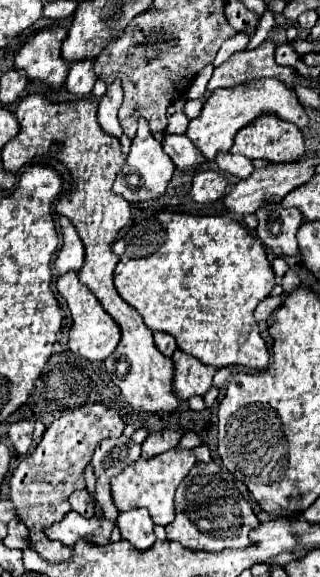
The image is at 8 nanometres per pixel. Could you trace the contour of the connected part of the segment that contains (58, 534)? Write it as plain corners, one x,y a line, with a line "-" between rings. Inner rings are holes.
72,510
64,516
64,520
60,520
58,524
52,524
46,530
46,536
50,540
58,540
66,546
74,546
76,540
80,540
80,538
90,540
92,544
108,544
112,528
114,528
114,524
102,516
100,518
98,516
84,518

